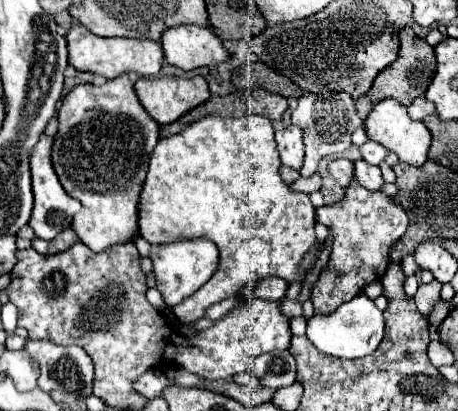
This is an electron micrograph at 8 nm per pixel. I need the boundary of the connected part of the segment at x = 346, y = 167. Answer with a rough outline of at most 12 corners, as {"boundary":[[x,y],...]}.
{"boundary":[[348,159],[330,163],[330,175],[348,187],[354,179],[354,163]]}

